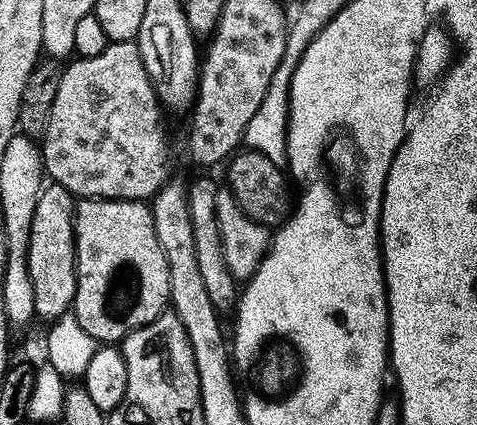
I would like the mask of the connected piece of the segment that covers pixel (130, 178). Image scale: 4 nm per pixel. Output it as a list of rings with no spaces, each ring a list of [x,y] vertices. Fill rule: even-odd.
[[[136,41],[110,42],[103,52],[99,52],[99,56],[91,56],[90,58],[78,57],[76,61],[70,61],[68,63],[70,66],[66,65],[62,69],[61,79],[59,80],[59,92],[55,92],[55,104],[51,104],[51,120],[47,120],[45,137],[40,143],[44,173],[52,181],[71,191],[78,199],[122,198],[132,202],[152,199],[170,177],[168,166],[169,146],[165,143],[165,122],[161,119],[161,114],[163,115],[161,100],[157,97],[157,89],[153,87],[152,80],[149,79],[149,73],[143,64]]]

